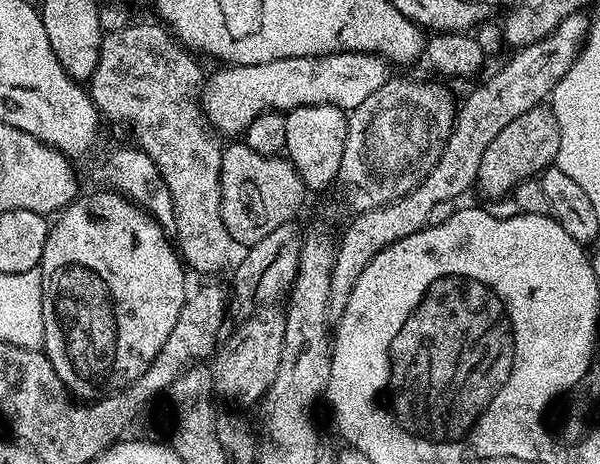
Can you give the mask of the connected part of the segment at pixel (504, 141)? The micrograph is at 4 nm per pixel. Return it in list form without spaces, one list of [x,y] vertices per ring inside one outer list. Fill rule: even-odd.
[[[541,104],[528,109],[506,128],[501,129],[480,159],[476,190],[486,198],[502,198],[509,195],[525,178],[532,178],[542,173],[558,161],[560,148],[560,124],[553,109]]]

